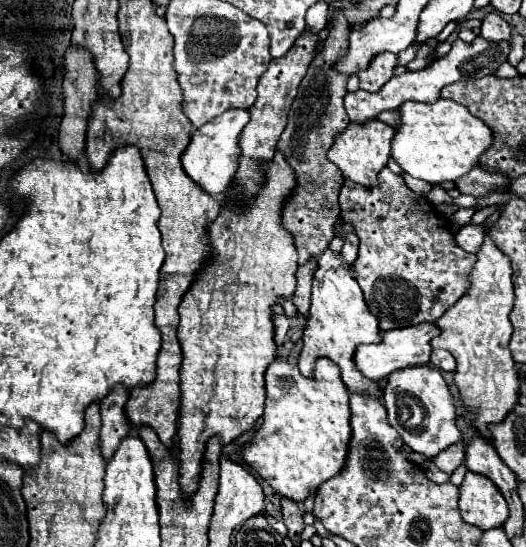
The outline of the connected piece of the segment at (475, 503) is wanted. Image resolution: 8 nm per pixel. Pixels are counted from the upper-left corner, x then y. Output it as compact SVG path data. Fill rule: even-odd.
M466 472L460 486L460 514L468 524L488 530L506 522L508 506L490 478Z

